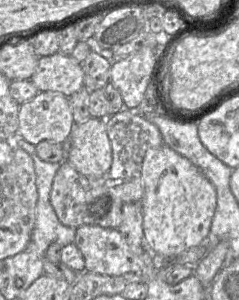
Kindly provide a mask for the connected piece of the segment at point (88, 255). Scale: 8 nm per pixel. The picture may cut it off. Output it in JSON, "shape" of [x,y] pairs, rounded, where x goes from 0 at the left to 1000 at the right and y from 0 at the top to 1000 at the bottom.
{"shape":[[[347,750],[318,767],[310,813],[343,843],[364,907],[502,920],[594,893],[590,850],[544,833],[494,763]]]}

